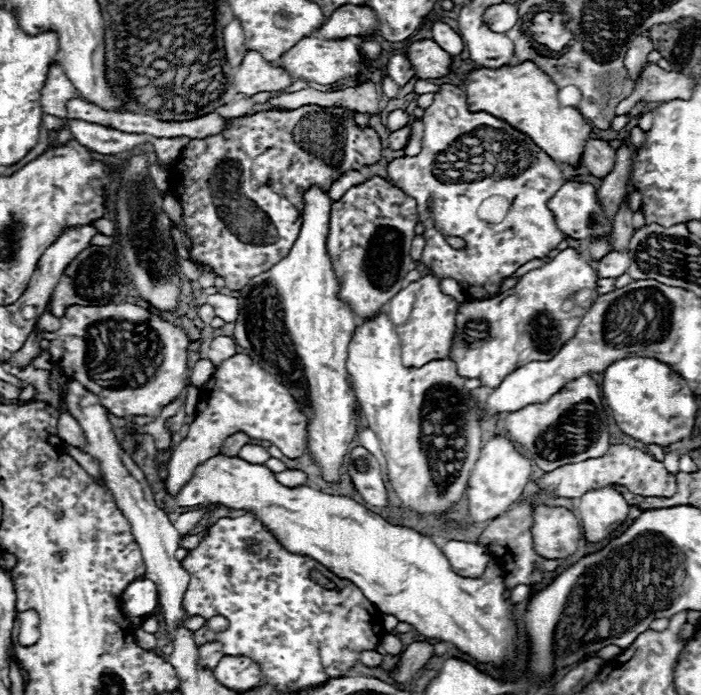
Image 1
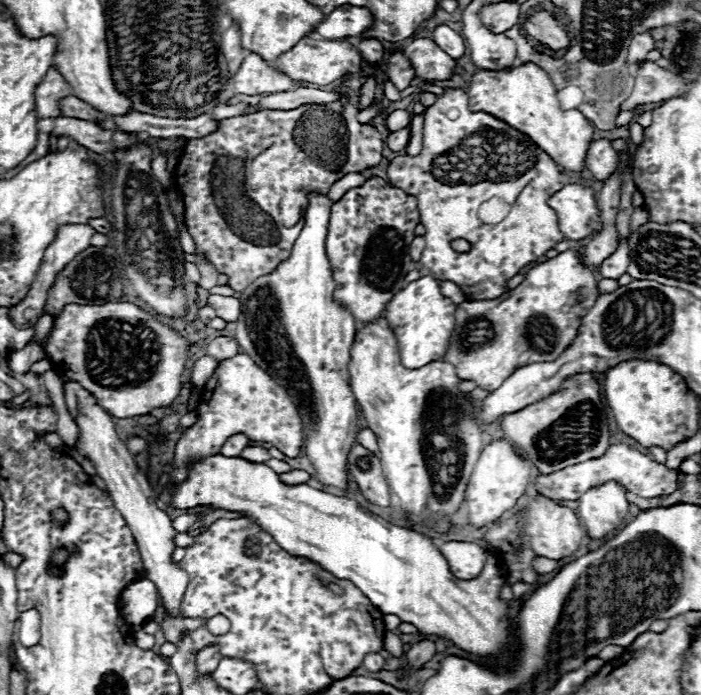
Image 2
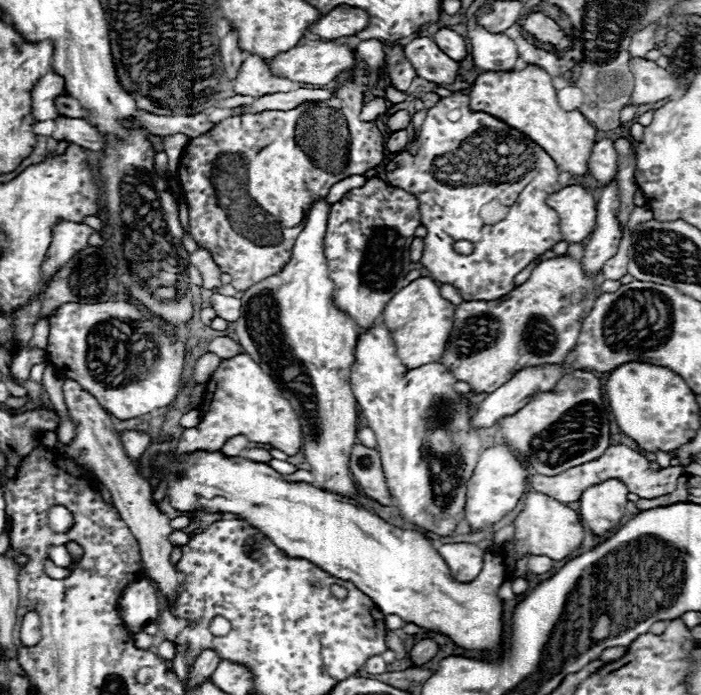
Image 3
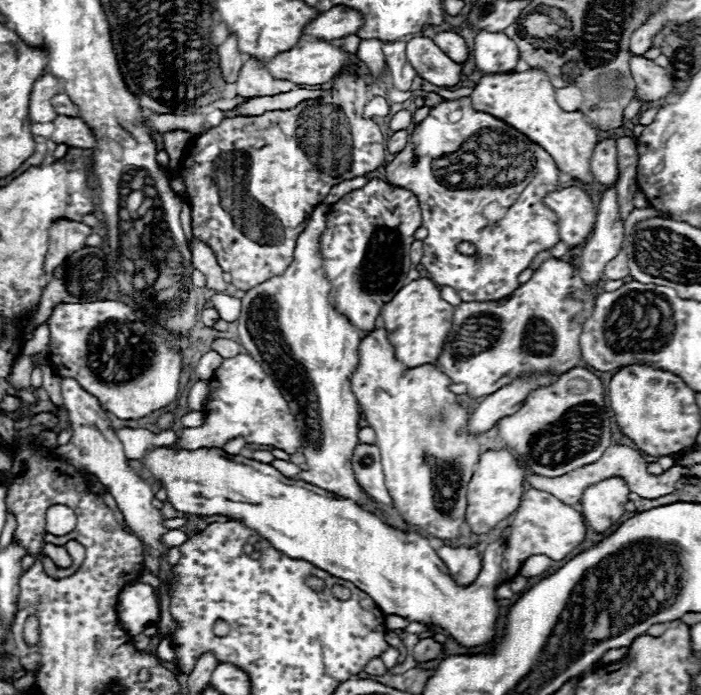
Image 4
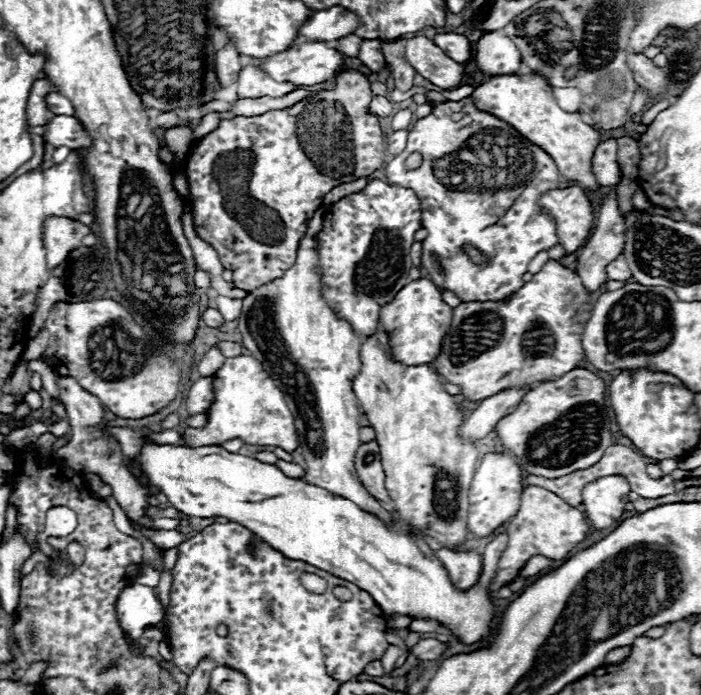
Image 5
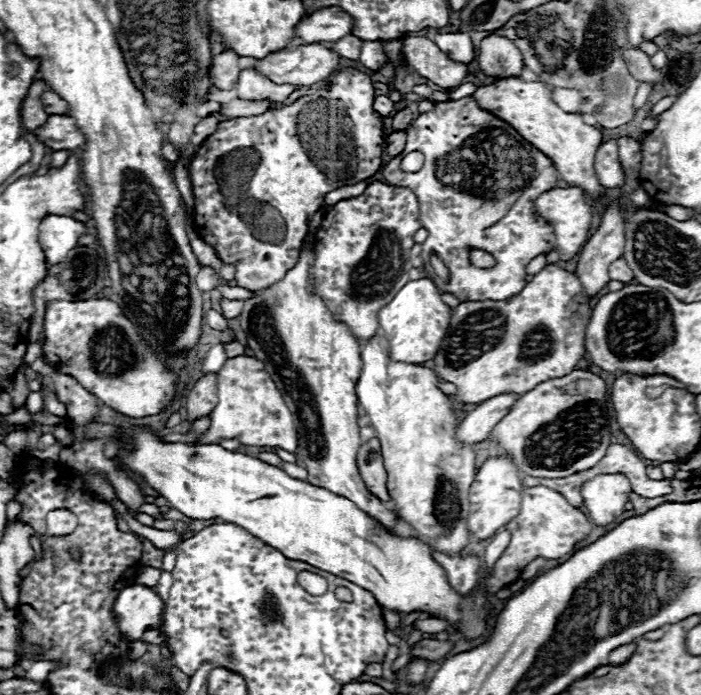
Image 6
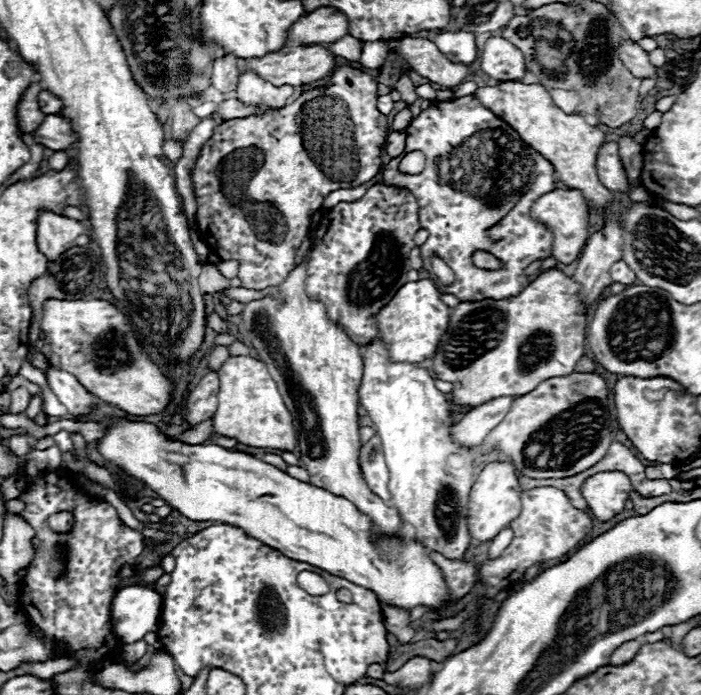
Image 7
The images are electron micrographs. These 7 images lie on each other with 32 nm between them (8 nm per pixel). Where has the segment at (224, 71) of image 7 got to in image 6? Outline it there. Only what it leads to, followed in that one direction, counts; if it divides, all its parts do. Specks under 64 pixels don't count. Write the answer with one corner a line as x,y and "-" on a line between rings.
224,50
214,56
214,84
220,90
228,90
238,82
240,56
234,50

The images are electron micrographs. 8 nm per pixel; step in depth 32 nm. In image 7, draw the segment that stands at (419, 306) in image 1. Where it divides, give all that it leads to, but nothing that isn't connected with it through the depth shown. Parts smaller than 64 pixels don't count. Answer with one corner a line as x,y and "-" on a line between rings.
428,278
418,282
408,282
398,290
398,294
378,312
378,332
388,344
390,358
394,362
424,362
432,358
438,350
438,344
448,328
450,308
440,300
436,284

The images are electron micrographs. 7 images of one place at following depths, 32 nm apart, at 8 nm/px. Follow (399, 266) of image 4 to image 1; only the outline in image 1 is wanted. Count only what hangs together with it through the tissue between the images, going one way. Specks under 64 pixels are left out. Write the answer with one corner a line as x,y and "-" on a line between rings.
380,176
352,186
332,204
326,246
342,284
340,296
360,318
376,314
394,294
398,294
398,290
404,288
404,276
414,270
410,242
416,236
416,224
418,210
414,198

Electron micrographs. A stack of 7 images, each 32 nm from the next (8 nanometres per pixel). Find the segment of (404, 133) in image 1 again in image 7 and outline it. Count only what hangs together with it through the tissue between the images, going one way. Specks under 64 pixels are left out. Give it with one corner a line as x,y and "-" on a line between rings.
390,132
388,134
388,142
386,142
386,154
390,158
396,158
404,152
406,146
406,134
404,132

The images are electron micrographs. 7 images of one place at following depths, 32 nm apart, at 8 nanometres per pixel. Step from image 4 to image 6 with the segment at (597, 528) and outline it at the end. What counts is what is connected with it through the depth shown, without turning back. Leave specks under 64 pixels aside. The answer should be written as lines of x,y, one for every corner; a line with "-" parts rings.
600,474
586,482
582,486
582,498
590,522
596,526
612,524
624,512
630,492
632,488
624,474

